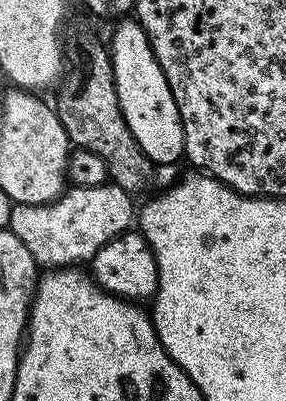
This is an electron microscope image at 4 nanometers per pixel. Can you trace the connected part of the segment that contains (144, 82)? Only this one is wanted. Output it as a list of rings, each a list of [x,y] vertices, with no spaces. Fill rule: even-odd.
[[[120,20],[115,23],[116,31],[112,34],[112,46],[110,42],[110,53],[112,56],[112,68],[114,70],[114,84],[116,85],[116,91],[118,92],[118,104],[122,108],[122,116],[126,116],[126,124],[130,128],[130,132],[134,136],[134,140],[138,140],[138,144],[142,148],[142,152],[146,152],[146,156],[157,167],[168,166],[171,162],[176,162],[179,158],[185,157],[184,153],[184,129],[182,128],[182,116],[178,112],[178,104],[174,100],[174,92],[170,92],[170,84],[166,80],[166,76],[162,72],[162,68],[158,64],[158,60],[154,56],[152,51],[152,45],[148,43],[148,37],[146,32],[140,26],[139,22],[135,20]]]

